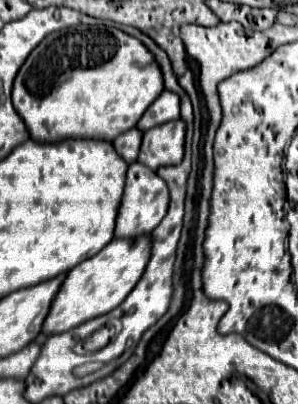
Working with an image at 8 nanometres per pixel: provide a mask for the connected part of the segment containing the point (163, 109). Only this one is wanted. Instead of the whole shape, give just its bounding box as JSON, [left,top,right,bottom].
[137,92,179,132]

